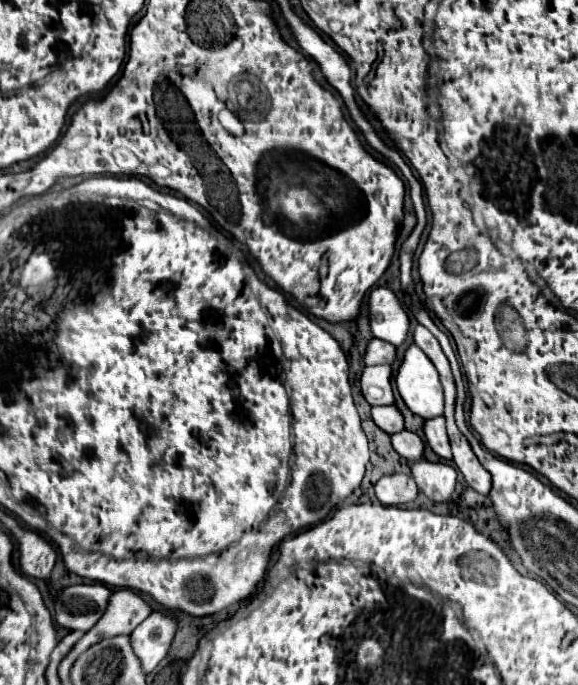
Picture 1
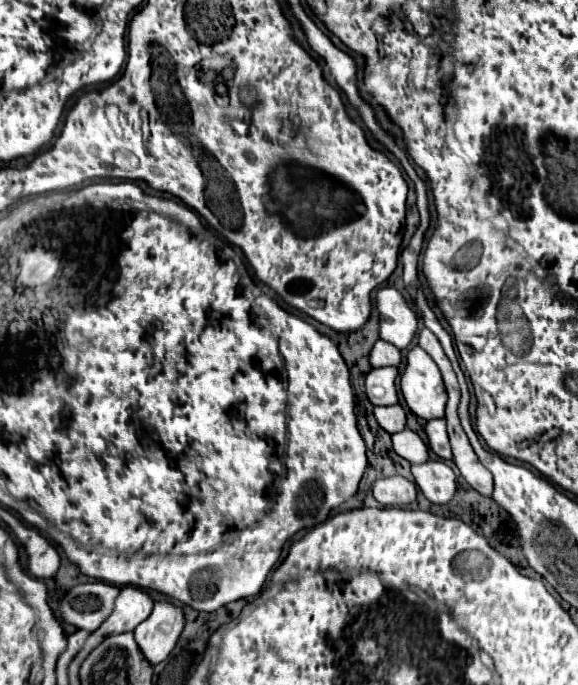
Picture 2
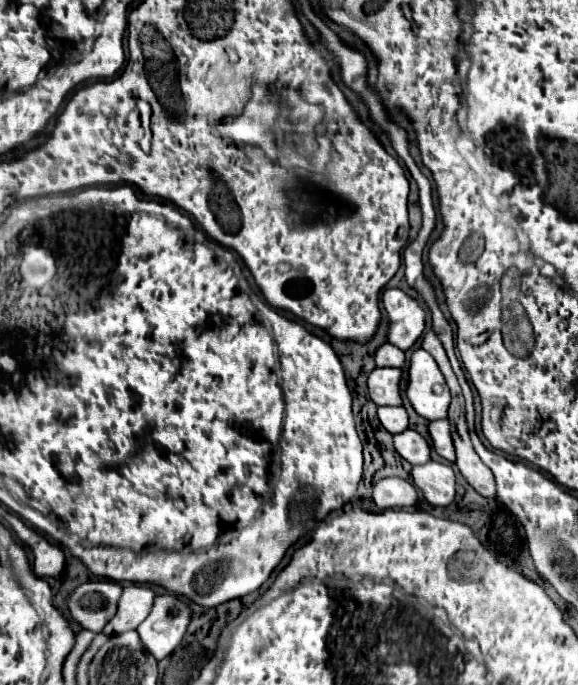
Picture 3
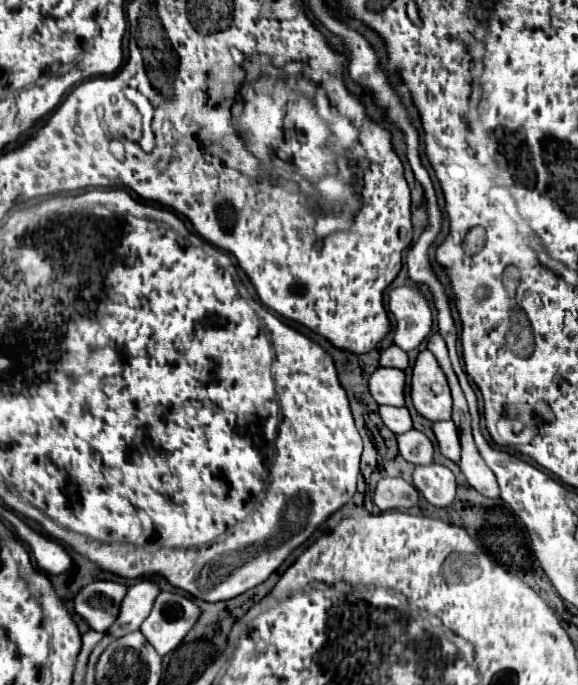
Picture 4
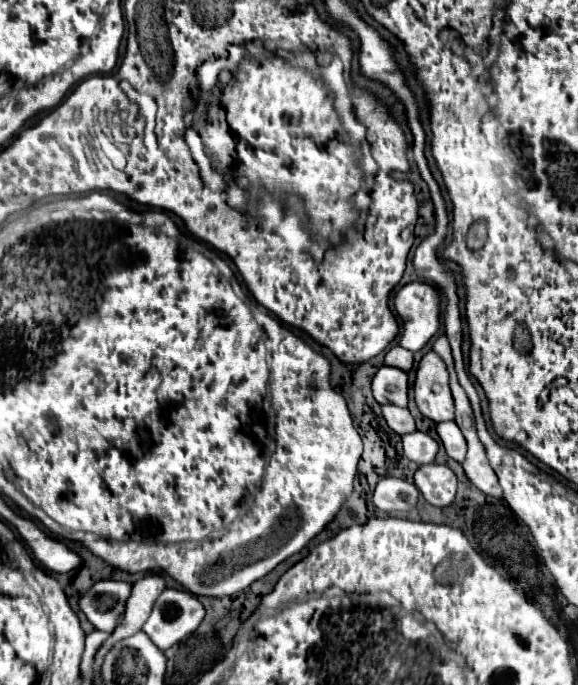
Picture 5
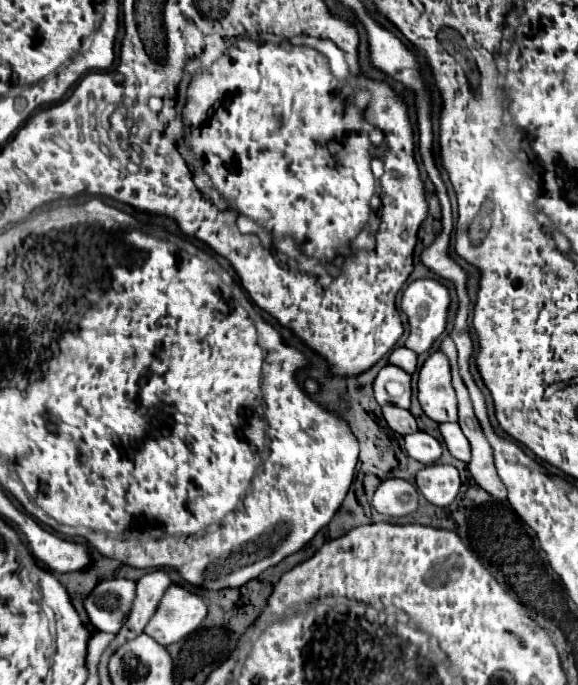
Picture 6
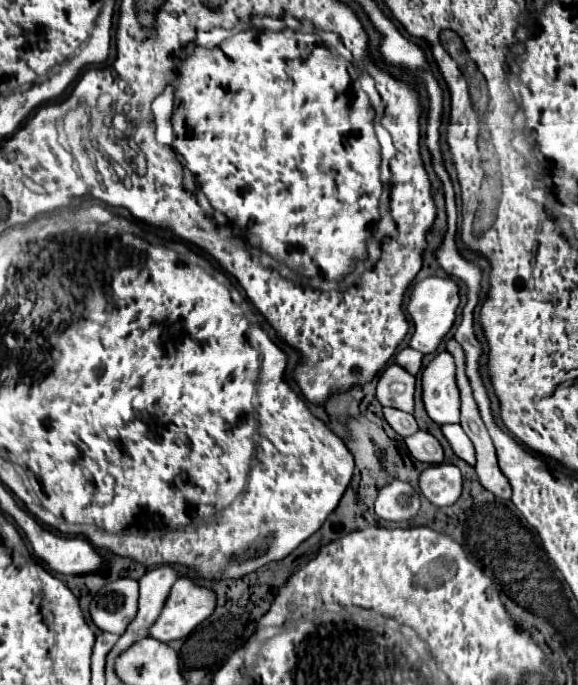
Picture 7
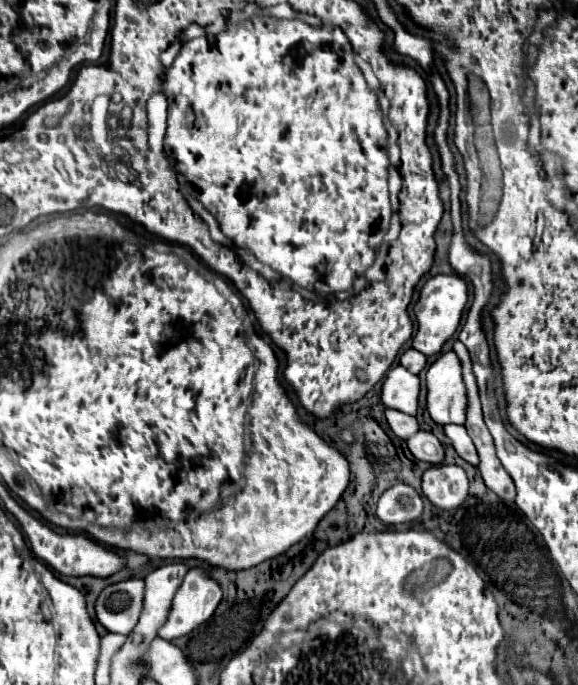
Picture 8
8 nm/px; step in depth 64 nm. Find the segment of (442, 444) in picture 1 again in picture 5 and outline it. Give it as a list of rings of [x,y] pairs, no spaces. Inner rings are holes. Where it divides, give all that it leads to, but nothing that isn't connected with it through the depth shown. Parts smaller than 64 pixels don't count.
[[[440,422],[436,424],[436,432],[444,444],[444,450],[456,462],[462,462],[466,456],[466,440],[456,422]]]

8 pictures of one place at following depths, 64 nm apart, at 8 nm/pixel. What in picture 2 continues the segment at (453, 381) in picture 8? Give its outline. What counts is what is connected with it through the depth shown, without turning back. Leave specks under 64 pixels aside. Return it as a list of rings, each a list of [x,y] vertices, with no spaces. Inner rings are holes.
[[[418,346],[408,352],[408,364],[400,376],[400,390],[416,416],[424,420],[444,416],[446,388],[442,376],[434,360]]]

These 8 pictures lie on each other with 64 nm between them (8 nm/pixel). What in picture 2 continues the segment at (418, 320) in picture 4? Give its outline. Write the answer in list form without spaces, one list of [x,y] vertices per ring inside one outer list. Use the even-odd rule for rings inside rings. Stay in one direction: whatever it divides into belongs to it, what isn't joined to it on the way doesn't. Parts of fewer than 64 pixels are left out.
[[[380,288],[376,292],[376,308],[380,316],[380,338],[396,348],[406,348],[418,330],[416,312],[396,288]]]

